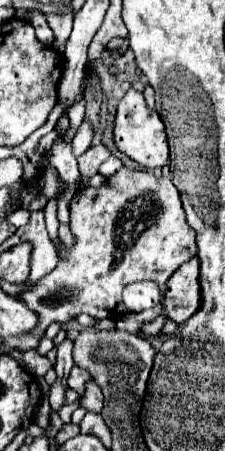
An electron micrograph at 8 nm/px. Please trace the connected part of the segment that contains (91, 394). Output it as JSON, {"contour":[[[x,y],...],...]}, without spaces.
{"contour":[[[94,380],[86,382],[86,390],[80,396],[80,406],[90,410],[90,412],[100,412],[102,410],[102,390],[94,384]]]}

